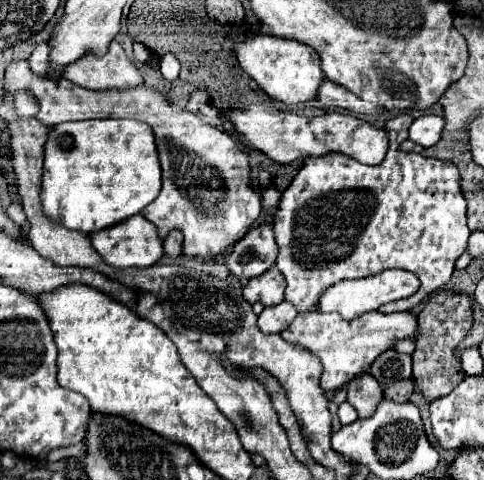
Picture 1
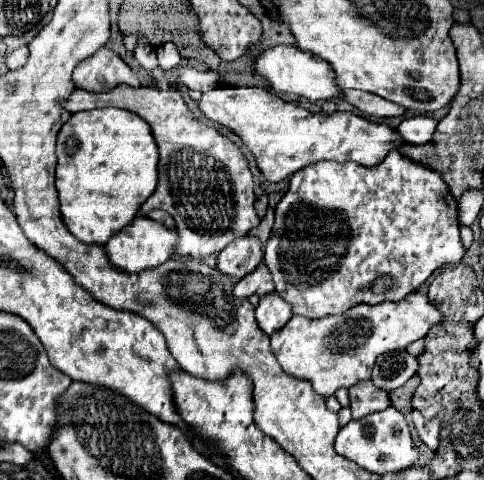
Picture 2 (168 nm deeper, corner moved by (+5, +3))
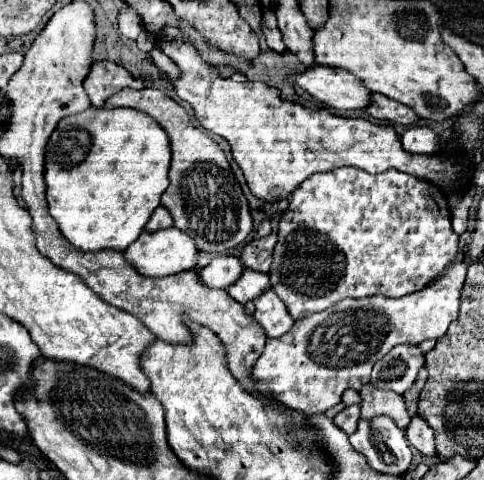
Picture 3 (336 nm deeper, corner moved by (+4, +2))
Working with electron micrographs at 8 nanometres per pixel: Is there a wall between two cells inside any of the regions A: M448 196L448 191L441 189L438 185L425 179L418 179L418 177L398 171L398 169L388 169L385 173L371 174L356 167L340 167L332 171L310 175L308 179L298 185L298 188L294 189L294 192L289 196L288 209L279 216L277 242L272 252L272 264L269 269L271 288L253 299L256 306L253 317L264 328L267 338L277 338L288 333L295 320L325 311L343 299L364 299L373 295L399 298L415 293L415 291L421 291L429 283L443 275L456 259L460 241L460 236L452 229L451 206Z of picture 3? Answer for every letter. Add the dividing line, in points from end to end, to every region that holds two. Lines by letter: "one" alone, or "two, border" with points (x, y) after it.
A: two, border (271, 287), (284, 304), (294, 320)

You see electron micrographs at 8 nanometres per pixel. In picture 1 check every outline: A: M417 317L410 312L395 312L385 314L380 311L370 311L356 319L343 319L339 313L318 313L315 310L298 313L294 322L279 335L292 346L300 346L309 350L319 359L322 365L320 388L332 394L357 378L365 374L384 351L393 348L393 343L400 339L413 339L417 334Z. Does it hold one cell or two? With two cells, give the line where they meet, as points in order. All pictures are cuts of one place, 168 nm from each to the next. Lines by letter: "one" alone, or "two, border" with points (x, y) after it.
A: one

